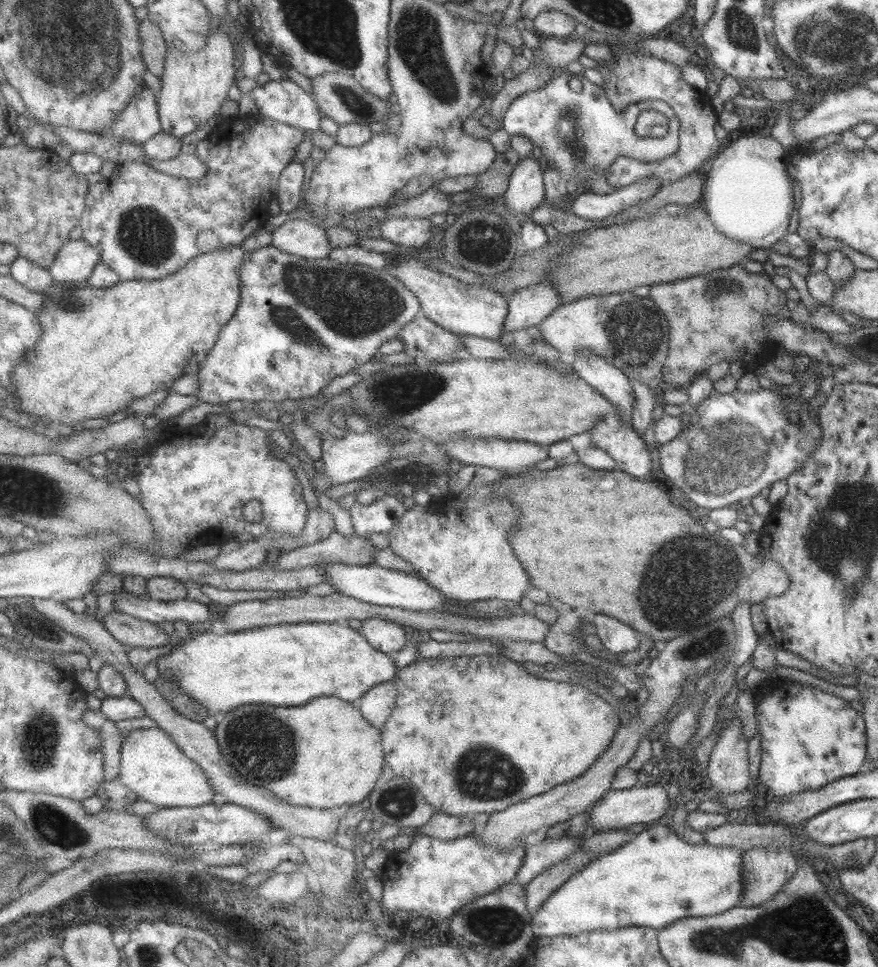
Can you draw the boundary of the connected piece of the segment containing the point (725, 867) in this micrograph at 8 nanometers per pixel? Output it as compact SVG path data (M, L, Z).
M657 825L637 828L637 830L631 835L631 837L621 846L589 860L589 864L583 867L579 872L576 872L571 878L553 892L553 896L549 896L545 900L545 904L534 913L533 930L537 937L556 937L559 935L577 935L579 933L587 933L589 931L608 930L613 931L625 926L642 926L651 927L656 931L660 931L663 927L671 924L680 918L687 917L708 917L715 914L722 914L725 910L733 908L735 905L741 904L743 894L743 883L741 883L741 873L739 868L741 866L741 854L742 852L735 847L714 847L705 842L697 845L689 844L681 840L673 831L669 830L667 826Z

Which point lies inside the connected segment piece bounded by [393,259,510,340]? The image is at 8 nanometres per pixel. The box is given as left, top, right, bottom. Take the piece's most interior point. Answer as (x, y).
(466, 309)

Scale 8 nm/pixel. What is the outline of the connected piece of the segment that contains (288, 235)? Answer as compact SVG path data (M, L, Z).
M289 220L273 236L273 245L307 259L327 259L334 248L326 227L307 220Z

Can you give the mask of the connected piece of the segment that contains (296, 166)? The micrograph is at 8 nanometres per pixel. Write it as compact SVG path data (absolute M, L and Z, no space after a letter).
M295 160L284 171L279 182L276 197L282 211L288 213L298 208L303 196L303 186L305 186L305 168L303 163Z

